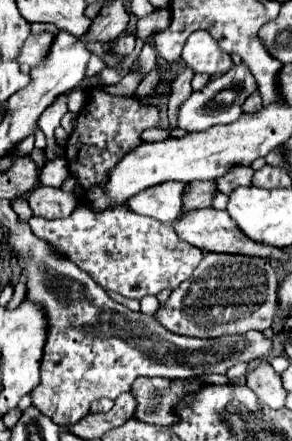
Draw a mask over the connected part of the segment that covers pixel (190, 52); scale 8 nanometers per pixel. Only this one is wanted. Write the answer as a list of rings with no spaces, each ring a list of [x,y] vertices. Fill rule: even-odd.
[[[198,30],[188,38],[188,42],[182,50],[182,60],[194,72],[206,72],[212,78],[220,76],[232,68],[232,58],[204,30]]]

